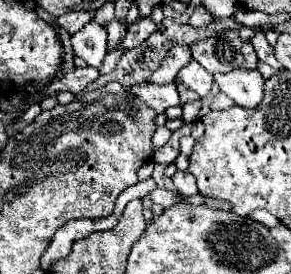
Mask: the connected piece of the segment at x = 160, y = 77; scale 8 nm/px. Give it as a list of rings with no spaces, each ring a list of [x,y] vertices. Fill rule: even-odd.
[[[175,45],[167,57],[163,59],[161,67],[149,77],[151,83],[173,83],[177,73],[191,61],[191,49],[185,45]]]

